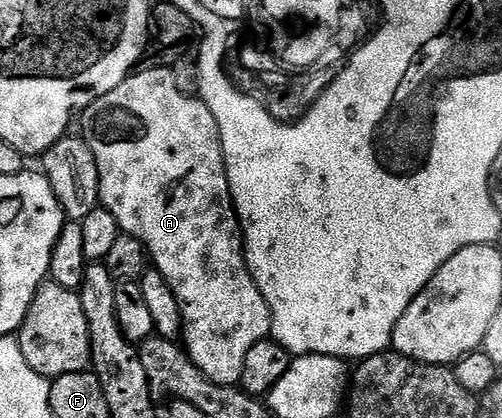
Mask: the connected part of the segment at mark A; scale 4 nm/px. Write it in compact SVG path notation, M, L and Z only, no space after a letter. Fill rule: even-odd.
M141 68L125 78L123 84L119 84L119 88L111 88L111 92L107 92L107 96L99 96L99 100L95 100L85 110L80 111L79 122L80 118L82 130L80 133L91 148L91 152L95 152L95 164L99 168L100 205L107 212L111 212L111 216L115 216L115 220L121 225L124 233L141 239L152 265L163 276L163 280L167 280L167 284L171 284L171 292L175 292L175 300L179 300L185 353L193 361L195 368L199 368L199 372L203 372L205 378L224 386L238 385L243 376L243 363L247 352L254 344L259 344L264 338L272 335L273 321L271 312L267 308L267 300L263 300L263 292L259 292L245 259L245 236L241 233L241 221L237 219L237 209L231 196L225 157L219 136L219 124L215 124L215 116L211 116L207 104L202 102L200 97L179 92L179 84L175 84L172 73L168 69L144 70Z

